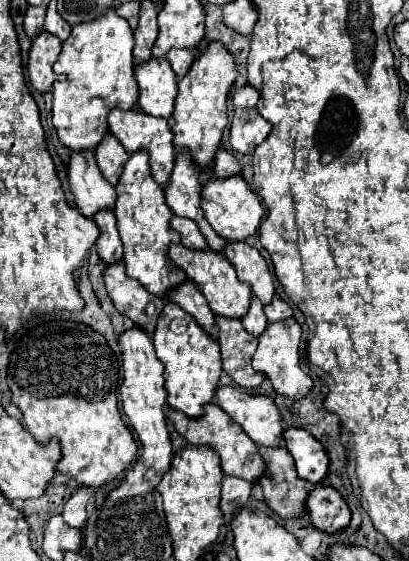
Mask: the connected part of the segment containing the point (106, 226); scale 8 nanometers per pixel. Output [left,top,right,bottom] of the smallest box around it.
[93,211,123,265]

